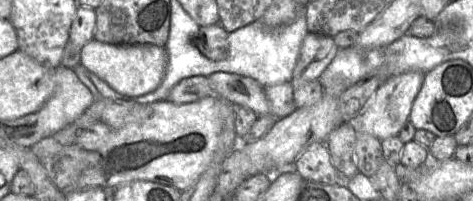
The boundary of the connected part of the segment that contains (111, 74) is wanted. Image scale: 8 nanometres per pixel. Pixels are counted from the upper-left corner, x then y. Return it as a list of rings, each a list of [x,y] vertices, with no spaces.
[[[92,39],[81,49],[81,64],[116,92],[139,97],[153,92],[161,84],[167,68],[167,53],[164,47],[152,44],[113,45]]]

